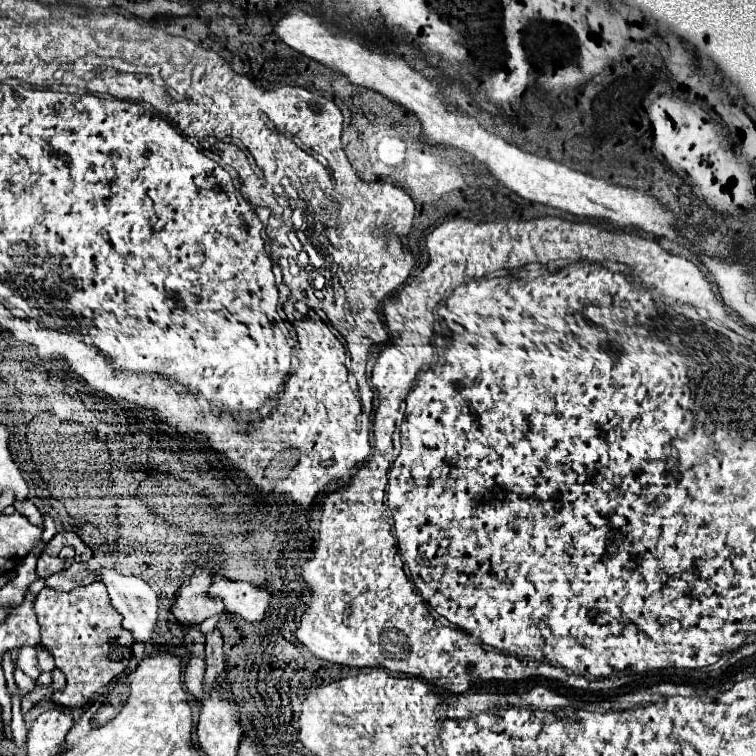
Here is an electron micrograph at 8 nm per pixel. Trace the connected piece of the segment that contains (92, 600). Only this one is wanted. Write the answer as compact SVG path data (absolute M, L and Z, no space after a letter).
M96 581L68 593L44 587L36 597L36 615L42 627L42 645L50 649L56 667L66 675L66 689L56 695L56 701L64 707L84 707L94 693L128 667L134 639L122 627L120 613L110 605L104 583Z

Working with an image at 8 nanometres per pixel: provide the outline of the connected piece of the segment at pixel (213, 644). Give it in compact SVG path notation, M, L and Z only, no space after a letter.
M218 629L206 633L206 679L204 689L210 691L216 675L224 671L224 653L222 653L222 633Z

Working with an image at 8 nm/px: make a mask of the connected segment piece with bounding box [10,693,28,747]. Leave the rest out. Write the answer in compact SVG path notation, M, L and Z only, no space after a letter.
M18 693L12 695L12 737L14 737L14 743L16 745L24 745L26 743L26 723L24 723L24 717L22 717L22 711L20 711L20 701L18 701Z

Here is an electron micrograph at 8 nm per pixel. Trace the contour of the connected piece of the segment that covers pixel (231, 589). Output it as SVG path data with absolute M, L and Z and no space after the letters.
M216 577L210 587L210 595L220 597L228 613L240 615L246 621L262 621L270 605L272 591L266 587L256 587L252 583Z

